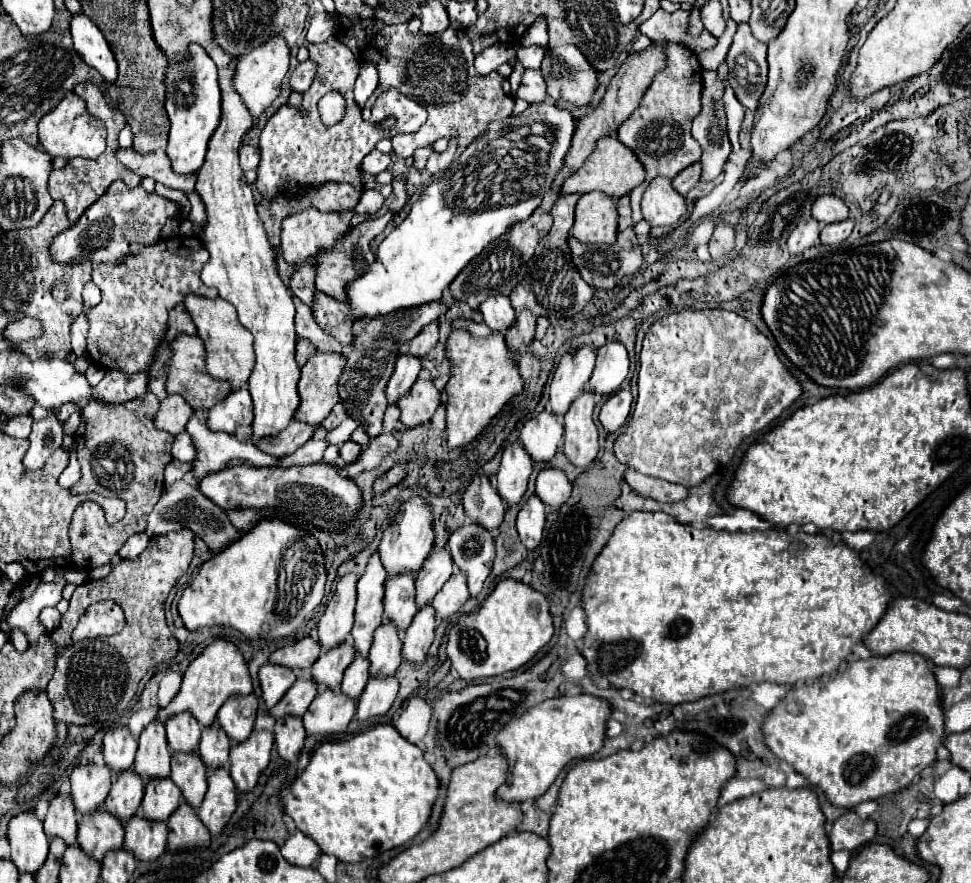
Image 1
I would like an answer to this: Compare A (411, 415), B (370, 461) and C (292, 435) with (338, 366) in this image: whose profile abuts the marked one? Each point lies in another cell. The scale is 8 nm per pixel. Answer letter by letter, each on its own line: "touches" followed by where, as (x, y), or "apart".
A: apart
B: apart
C: touches (307, 422)

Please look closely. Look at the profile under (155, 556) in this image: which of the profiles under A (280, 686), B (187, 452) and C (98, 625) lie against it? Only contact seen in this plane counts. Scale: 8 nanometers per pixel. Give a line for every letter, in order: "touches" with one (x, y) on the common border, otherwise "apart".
A: apart
B: apart
C: touches (100, 636)

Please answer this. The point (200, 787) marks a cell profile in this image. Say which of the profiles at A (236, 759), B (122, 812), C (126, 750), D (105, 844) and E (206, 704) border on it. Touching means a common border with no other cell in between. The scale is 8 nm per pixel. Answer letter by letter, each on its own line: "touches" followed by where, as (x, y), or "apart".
A: apart
B: apart
C: apart
D: apart
E: apart

